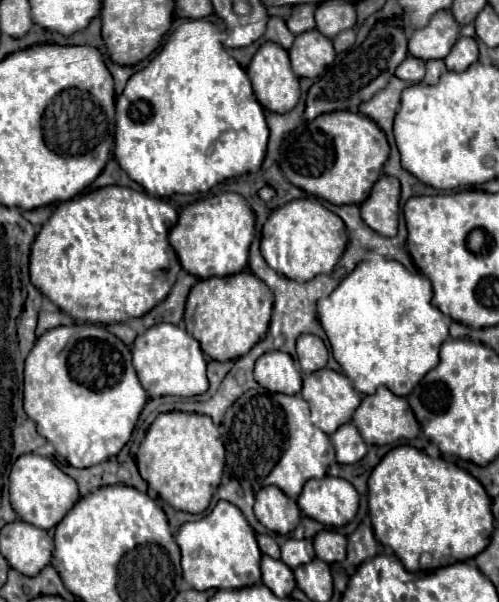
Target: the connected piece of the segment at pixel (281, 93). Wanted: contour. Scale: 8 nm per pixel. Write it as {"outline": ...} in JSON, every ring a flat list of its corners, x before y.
{"outline":[[265,42,253,56,247,66,247,76,253,84,253,94,259,104,271,112,283,114,295,108,299,102,299,78,293,74,291,64,289,64,289,54,285,48,281,48,275,42]]}

